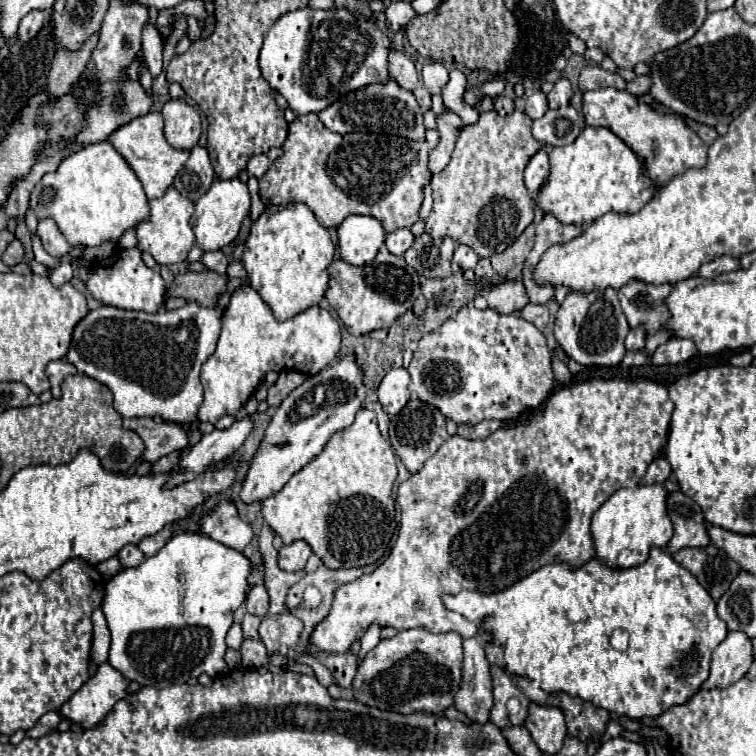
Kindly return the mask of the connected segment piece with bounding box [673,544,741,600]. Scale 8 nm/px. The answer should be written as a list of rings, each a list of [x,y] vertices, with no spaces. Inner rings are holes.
[[[713,544],[705,548],[681,548],[673,554],[673,558],[687,568],[715,600],[723,596],[741,570],[735,560]]]

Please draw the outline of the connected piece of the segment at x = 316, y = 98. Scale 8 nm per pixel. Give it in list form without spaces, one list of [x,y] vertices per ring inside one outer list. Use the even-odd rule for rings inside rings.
[[[305,6],[287,12],[271,26],[259,54],[259,66],[263,78],[287,98],[295,114],[309,114],[325,110],[345,92],[391,80],[391,48],[391,38],[369,18],[351,14],[345,8],[315,10]]]

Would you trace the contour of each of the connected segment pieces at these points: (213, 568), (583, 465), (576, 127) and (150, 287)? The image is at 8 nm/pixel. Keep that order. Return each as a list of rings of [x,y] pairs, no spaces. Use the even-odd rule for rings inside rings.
[[[177,534],[137,568],[127,568],[115,574],[105,586],[105,598],[101,604],[111,632],[109,664],[127,680],[141,686],[153,684],[155,688],[185,684],[189,678],[199,678],[203,672],[211,678],[223,676],[227,672],[223,662],[227,650],[225,636],[233,624],[233,612],[245,602],[251,588],[247,582],[249,570],[251,564],[241,552],[203,534]]]
[[[639,378],[639,380],[585,380],[585,382],[577,382],[577,384],[567,384],[557,388],[547,402],[535,410],[531,416],[521,418],[517,422],[513,422],[511,426],[503,426],[497,432],[489,434],[483,440],[467,440],[459,434],[451,436],[445,444],[441,444],[441,448],[425,462],[425,466],[413,474],[409,480],[405,480],[399,490],[397,490],[397,504],[401,506],[401,526],[399,526],[399,534],[397,534],[397,542],[389,554],[389,558],[371,574],[361,576],[359,580],[351,582],[351,584],[343,584],[337,592],[335,592],[335,600],[333,600],[333,608],[329,612],[329,616],[315,628],[311,642],[315,646],[319,646],[325,652],[347,652],[351,642],[361,638],[363,632],[369,628],[369,624],[379,624],[379,626],[391,626],[395,630],[409,630],[409,628],[417,628],[417,626],[425,626],[431,632],[457,632],[461,638],[471,638],[479,632],[479,628],[473,622],[467,622],[463,616],[449,612],[443,608],[441,604],[441,594],[457,594],[461,590],[479,590],[479,592],[497,592],[503,590],[507,586],[511,586],[513,582],[525,578],[527,574],[531,574],[533,570],[545,566],[545,564],[553,564],[553,562],[567,562],[571,566],[581,566],[587,560],[591,560],[595,556],[595,542],[591,536],[591,518],[593,514],[601,508],[601,504],[619,488],[623,486],[637,486],[649,466],[649,462],[663,450],[663,446],[667,444],[667,434],[669,434],[669,420],[673,414],[673,402],[669,400],[669,392],[663,384],[657,384],[649,378]]]
[[[573,106],[547,110],[543,118],[533,122],[533,136],[547,146],[571,144],[583,130],[583,118]]]
[[[137,248],[119,250],[115,256],[103,260],[99,266],[95,266],[91,278],[87,280],[87,290],[97,298],[99,302],[123,310],[143,310],[143,312],[157,312],[163,306],[165,296],[165,280],[159,272],[147,268],[141,260],[141,252]]]

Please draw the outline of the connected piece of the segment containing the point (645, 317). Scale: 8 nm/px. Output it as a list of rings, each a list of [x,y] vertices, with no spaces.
[[[629,282],[619,288],[619,302],[627,316],[631,328],[643,324],[647,336],[653,336],[663,322],[669,318],[669,310],[665,308],[665,296],[669,296],[671,284],[645,284],[645,282]]]

